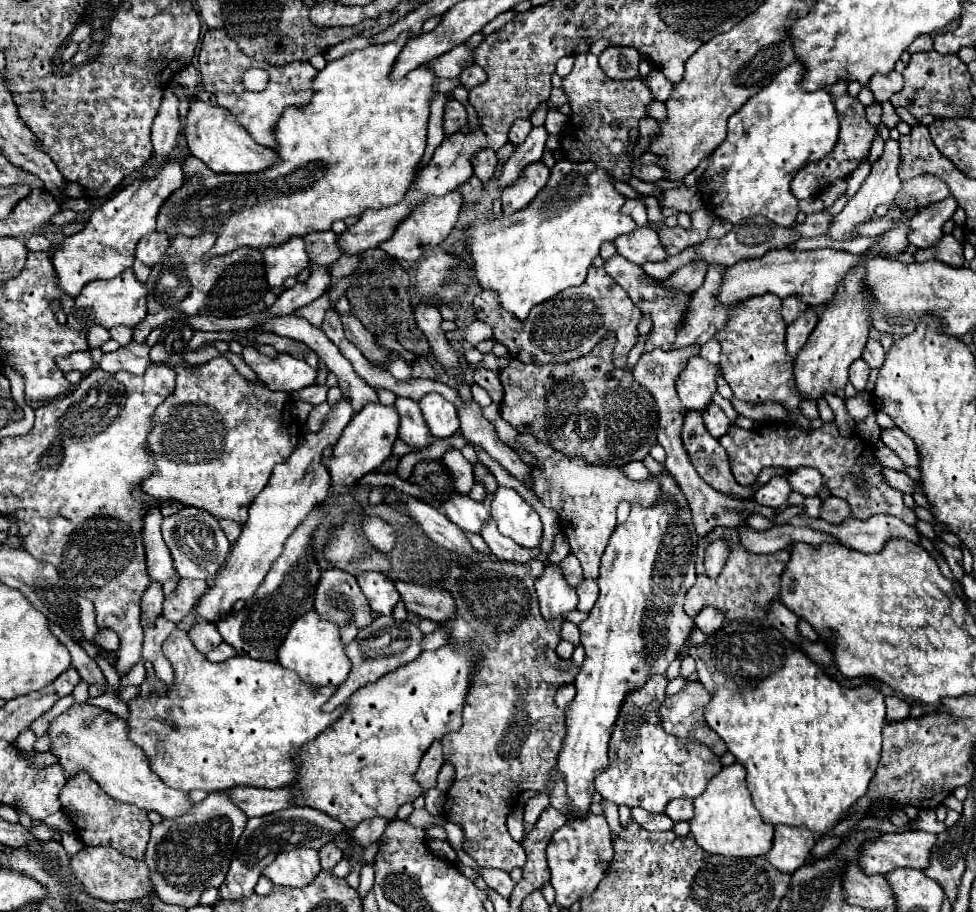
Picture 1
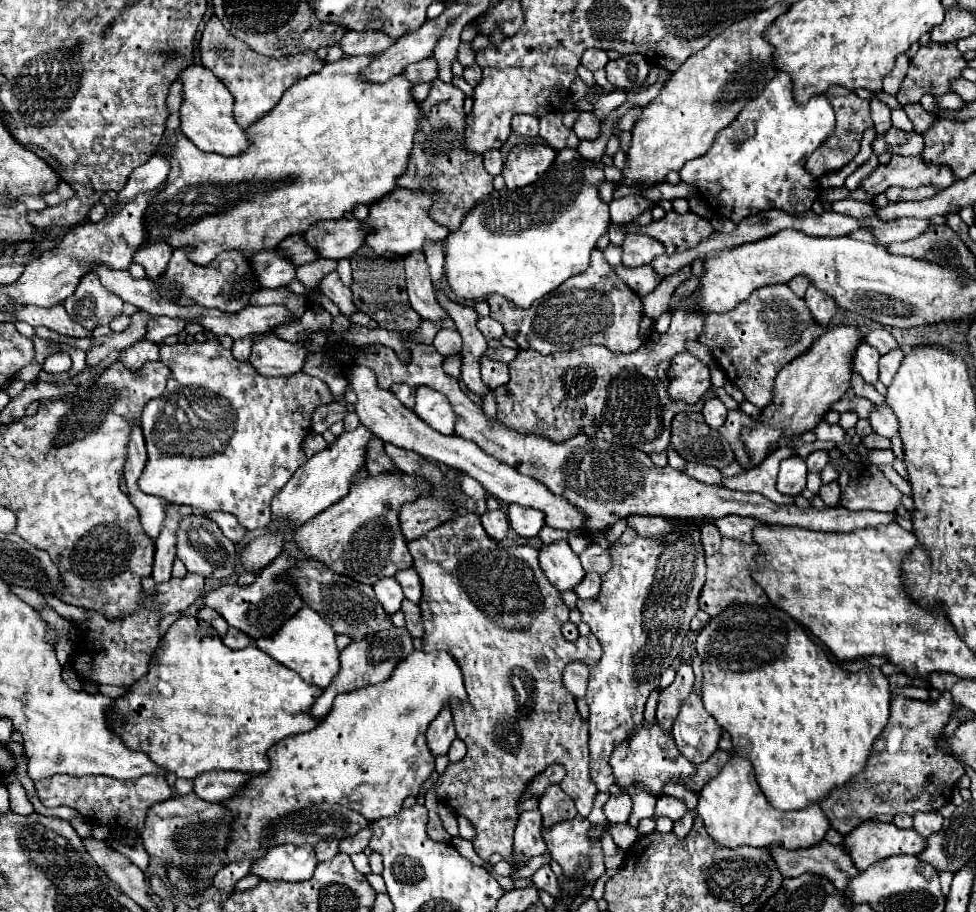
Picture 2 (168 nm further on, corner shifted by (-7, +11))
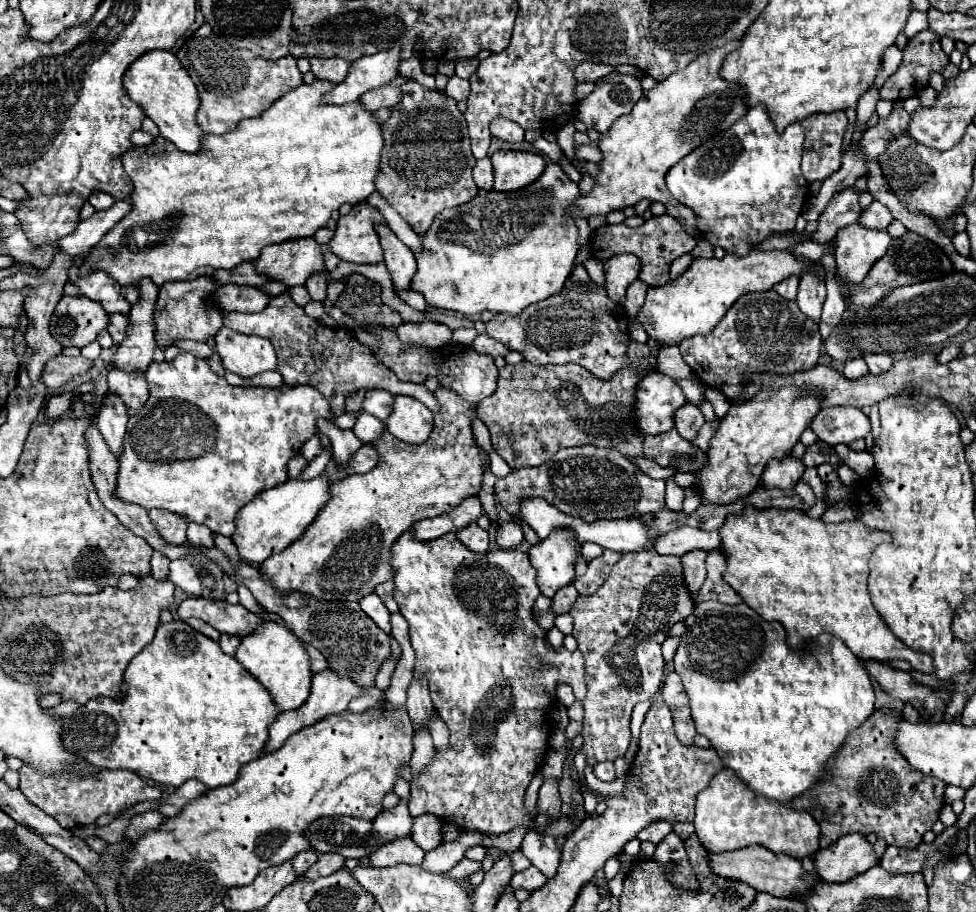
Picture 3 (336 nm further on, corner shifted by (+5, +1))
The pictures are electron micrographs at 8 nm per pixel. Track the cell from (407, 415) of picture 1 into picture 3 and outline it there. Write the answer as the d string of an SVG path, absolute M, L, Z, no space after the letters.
M367 391L363 411L369 411L369 415L377 419L387 419L393 411L393 395L389 395L389 391Z

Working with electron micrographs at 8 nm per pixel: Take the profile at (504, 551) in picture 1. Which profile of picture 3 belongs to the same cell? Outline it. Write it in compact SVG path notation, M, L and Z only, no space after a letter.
M471 523L469 527L457 531L457 539L475 553L485 553L489 549L489 533L483 531L477 523Z

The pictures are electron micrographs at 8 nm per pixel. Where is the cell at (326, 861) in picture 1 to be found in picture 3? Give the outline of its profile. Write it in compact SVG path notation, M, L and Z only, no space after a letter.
M303 851L303 853L299 853L297 857L293 857L293 869L295 869L295 873L301 877L313 863L317 861L317 853L315 851Z

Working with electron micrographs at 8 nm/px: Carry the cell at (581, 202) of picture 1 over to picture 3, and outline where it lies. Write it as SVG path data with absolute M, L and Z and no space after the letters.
M551 163L545 173L525 189L513 193L491 191L487 195L477 195L461 207L441 211L433 221L433 227L429 227L429 233L421 237L421 251L415 253L417 275L413 275L411 289L421 293L427 305L463 315L483 311L517 315L527 305L551 297L565 285L577 257L577 227L559 225L561 213L577 197L577 183L573 183L557 163Z

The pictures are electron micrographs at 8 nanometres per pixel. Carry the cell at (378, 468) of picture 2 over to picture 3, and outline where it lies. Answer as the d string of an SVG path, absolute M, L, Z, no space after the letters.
M317 419L317 431L331 441L331 449L335 453L337 463L347 463L351 455L363 445L353 431L339 429L333 419Z

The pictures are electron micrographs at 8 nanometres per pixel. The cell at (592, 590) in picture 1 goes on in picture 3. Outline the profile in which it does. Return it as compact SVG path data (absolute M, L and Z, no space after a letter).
M565 585L565 587L561 587L555 595L553 595L553 615L561 615L561 613L569 613L569 609L573 607L573 603L575 603L575 599L579 597L579 593L577 593L577 589L573 587L573 585Z

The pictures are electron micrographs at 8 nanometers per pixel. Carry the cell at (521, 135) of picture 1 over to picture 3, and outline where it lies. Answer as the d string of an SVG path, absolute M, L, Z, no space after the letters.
M497 117L491 123L491 135L501 141L507 141L507 143L519 143L519 141L523 141L525 131L517 123L513 123L505 117Z

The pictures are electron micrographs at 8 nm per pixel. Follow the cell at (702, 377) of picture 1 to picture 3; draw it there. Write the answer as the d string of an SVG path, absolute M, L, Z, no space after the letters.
M653 371L637 383L635 403L637 427L641 427L645 435L659 435L673 429L673 413L683 407L687 399L675 379Z

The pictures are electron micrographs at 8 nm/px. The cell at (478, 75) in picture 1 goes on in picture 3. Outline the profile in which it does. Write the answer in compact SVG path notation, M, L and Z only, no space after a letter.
M453 75L445 87L445 95L453 97L455 101L465 101L469 97L469 81Z

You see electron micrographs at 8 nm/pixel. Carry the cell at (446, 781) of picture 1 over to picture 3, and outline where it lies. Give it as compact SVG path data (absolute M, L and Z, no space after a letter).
M435 713L433 715L433 721L429 721L429 733L433 737L433 743L437 749L447 749L449 745L449 731L447 731L447 725L443 723L443 719Z

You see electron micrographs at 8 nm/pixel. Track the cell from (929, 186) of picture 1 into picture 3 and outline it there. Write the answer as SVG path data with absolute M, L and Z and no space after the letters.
M873 201L867 209L861 211L859 223L861 223L863 227L881 231L881 229L885 229L885 227L891 223L891 213L889 213L889 209L887 209L885 205L881 205L879 201Z

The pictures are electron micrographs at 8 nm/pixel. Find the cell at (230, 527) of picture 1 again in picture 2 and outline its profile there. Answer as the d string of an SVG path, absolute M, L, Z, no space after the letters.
M213 511L213 513L207 513L207 517L213 519L213 521L219 525L219 529L223 531L223 535L229 537L231 541L235 541L235 543L241 543L241 539L243 539L245 533L247 533L247 531L241 527L241 523L237 521L237 517L233 517L231 513Z

